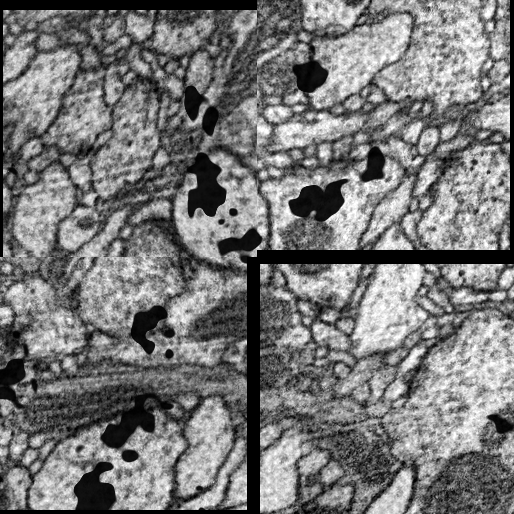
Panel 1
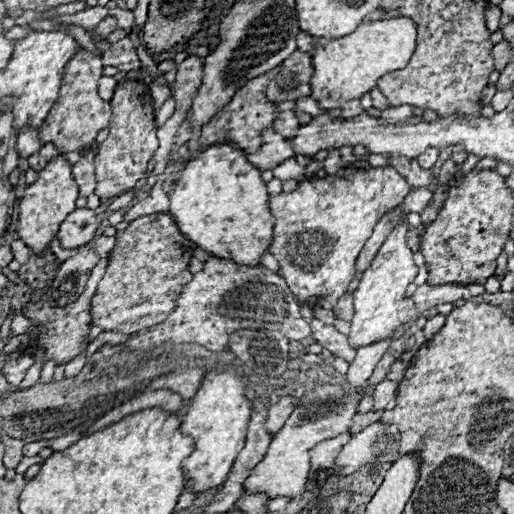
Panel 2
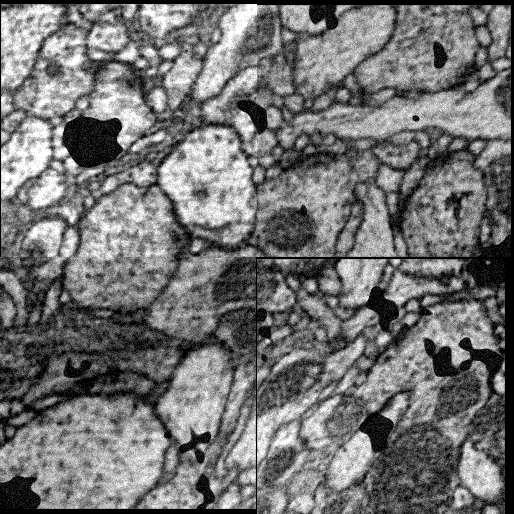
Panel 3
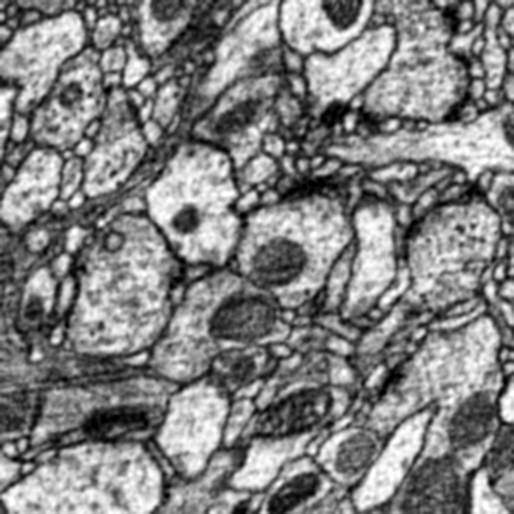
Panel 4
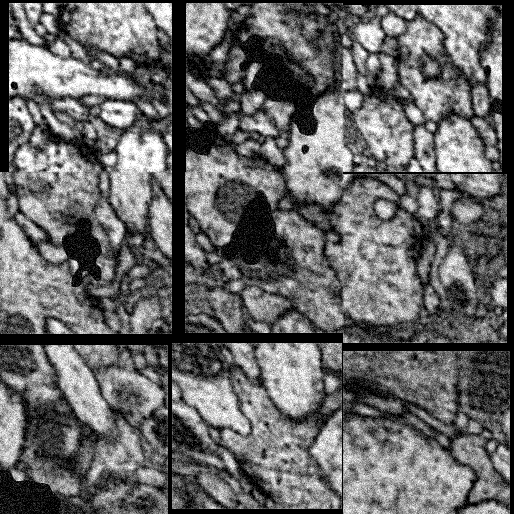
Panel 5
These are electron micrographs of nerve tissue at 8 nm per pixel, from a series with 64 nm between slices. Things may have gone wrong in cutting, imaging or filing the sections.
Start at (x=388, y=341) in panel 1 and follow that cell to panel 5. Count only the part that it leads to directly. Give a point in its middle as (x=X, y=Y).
(x=142, y=155)

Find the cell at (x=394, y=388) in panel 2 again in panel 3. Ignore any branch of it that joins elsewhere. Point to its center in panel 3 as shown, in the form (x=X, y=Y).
(x=351, y=377)

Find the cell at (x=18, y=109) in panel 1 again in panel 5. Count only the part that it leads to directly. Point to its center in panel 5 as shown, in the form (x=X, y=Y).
(x=458, y=13)

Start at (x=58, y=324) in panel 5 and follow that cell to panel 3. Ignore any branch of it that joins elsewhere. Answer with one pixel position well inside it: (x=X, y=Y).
(x=355, y=457)

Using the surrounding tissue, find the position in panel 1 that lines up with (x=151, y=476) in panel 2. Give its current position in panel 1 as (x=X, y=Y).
(x=151, y=472)

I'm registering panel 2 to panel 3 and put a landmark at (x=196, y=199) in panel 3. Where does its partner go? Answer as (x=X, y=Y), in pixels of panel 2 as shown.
(x=202, y=215)

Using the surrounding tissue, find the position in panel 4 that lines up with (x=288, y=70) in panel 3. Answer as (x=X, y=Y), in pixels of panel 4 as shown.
(x=291, y=93)

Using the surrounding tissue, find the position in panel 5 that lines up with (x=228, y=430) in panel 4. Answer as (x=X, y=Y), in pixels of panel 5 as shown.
(x=259, y=377)

